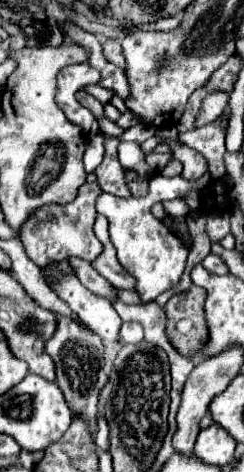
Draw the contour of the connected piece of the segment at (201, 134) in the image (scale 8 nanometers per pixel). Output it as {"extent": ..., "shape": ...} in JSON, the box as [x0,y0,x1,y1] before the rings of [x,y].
{"extent":[178,114,228,178],"shape":[[[222,114],[214,122],[198,128],[178,134],[180,142],[186,142],[190,148],[198,150],[206,162],[208,162],[208,172],[212,178],[220,178],[226,168],[222,162],[222,156],[226,152],[224,148],[224,136],[226,136],[226,126],[228,126],[228,116]]]}

